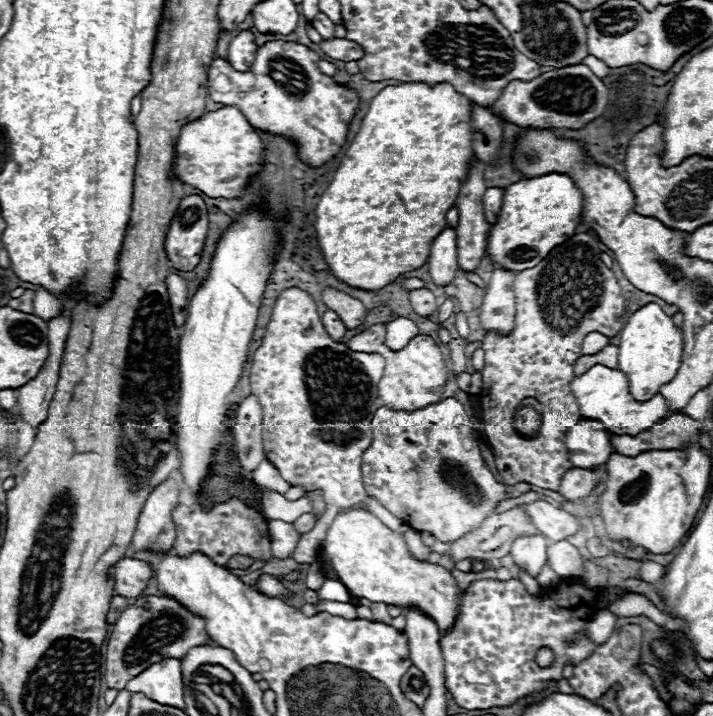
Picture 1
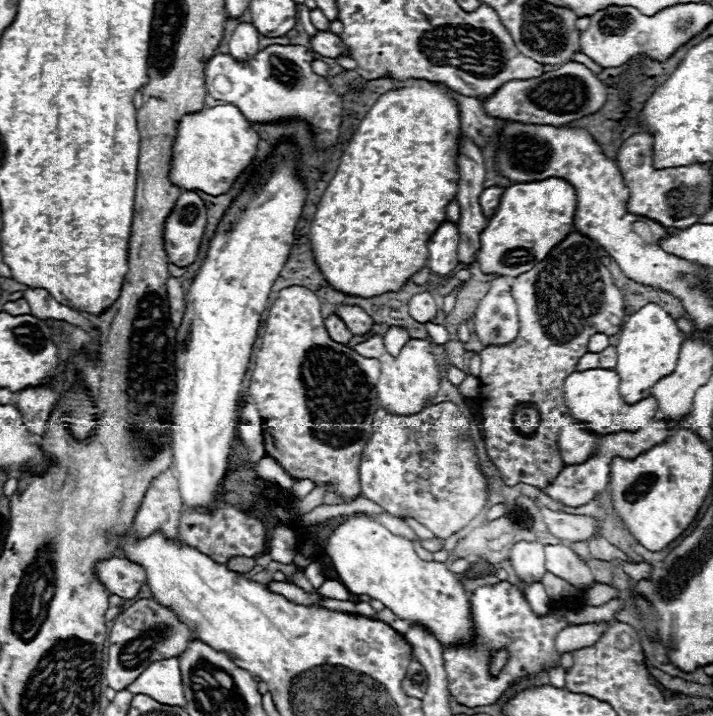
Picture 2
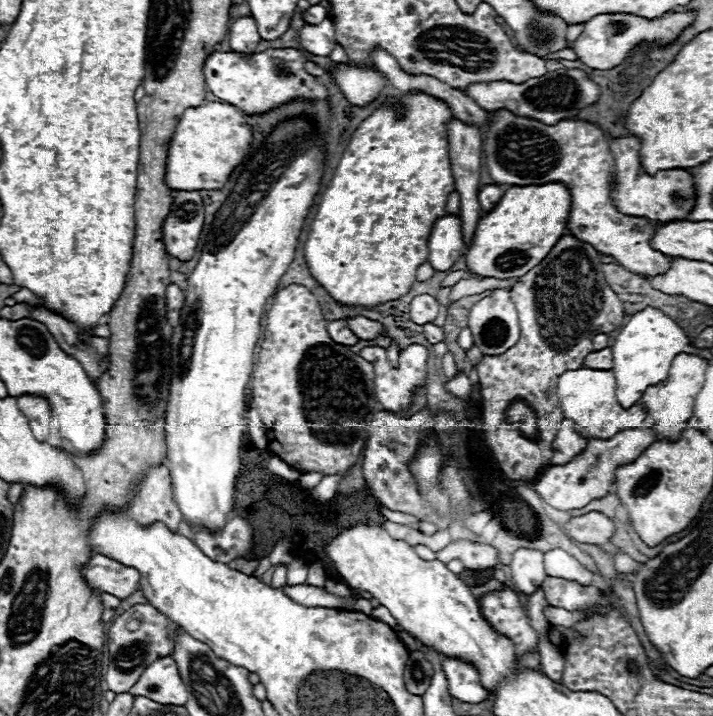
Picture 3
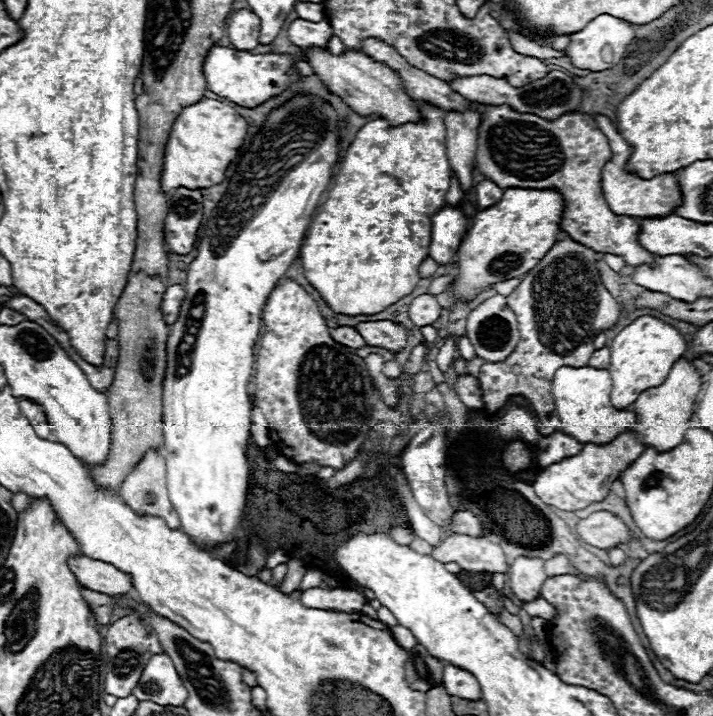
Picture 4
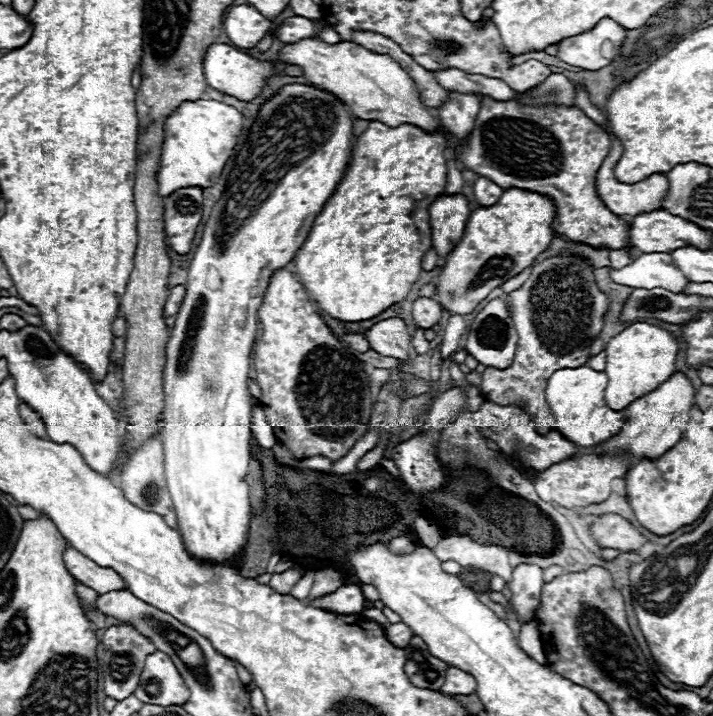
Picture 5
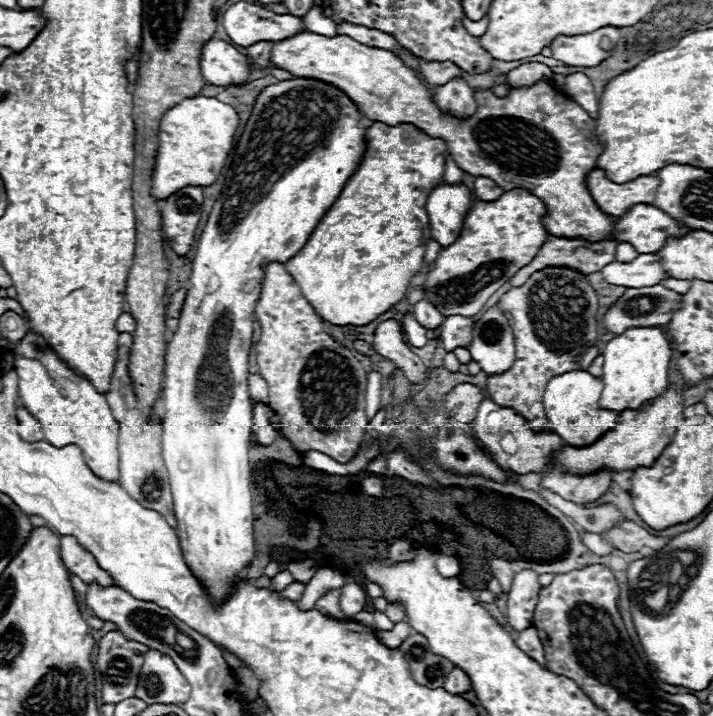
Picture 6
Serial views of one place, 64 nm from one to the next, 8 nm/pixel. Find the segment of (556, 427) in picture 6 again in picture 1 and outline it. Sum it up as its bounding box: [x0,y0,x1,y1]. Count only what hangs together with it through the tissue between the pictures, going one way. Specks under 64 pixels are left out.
[570,364,668,436]

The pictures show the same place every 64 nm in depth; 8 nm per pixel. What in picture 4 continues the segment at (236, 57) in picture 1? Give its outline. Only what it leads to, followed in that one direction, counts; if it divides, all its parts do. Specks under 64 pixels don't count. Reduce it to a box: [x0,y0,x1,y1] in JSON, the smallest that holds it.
[226,8,260,50]

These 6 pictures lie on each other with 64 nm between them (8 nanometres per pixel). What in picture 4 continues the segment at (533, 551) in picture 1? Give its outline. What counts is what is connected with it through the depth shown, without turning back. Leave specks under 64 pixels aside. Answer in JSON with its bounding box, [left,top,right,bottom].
[510,558,544,604]

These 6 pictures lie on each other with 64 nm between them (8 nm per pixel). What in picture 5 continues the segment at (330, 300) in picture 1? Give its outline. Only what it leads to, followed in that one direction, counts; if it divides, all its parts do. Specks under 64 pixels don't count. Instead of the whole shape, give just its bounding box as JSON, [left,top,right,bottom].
[366,318,410,362]

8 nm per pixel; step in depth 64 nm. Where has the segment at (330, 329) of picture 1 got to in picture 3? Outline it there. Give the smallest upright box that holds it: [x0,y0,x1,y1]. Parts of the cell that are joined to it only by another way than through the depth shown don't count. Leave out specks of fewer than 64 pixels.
[328,320,358,346]

